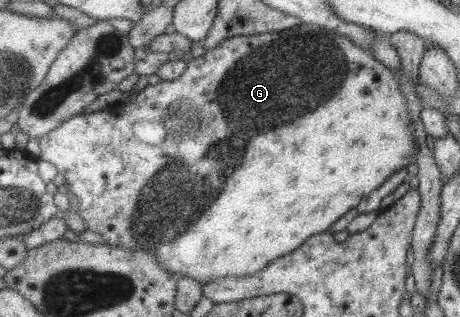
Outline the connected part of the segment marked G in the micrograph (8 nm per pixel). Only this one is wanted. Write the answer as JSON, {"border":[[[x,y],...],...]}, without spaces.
{"border":[[[301,23],[278,32],[228,37],[217,47],[206,50],[203,57],[193,58],[179,79],[161,80],[157,85],[148,85],[127,102],[113,103],[97,113],[71,117],[57,130],[49,132],[39,140],[41,150],[39,159],[57,167],[58,172],[65,177],[65,185],[80,201],[77,213],[85,222],[87,229],[102,235],[111,246],[126,250],[152,251],[158,255],[158,262],[161,262],[167,271],[177,277],[187,275],[195,278],[203,285],[217,278],[253,275],[256,271],[267,267],[274,259],[296,250],[297,246],[313,234],[330,231],[343,215],[353,208],[358,208],[363,197],[381,187],[398,169],[414,163],[417,141],[411,124],[413,121],[407,109],[405,95],[401,93],[401,85],[392,70],[358,46],[351,38],[317,24]]]}

